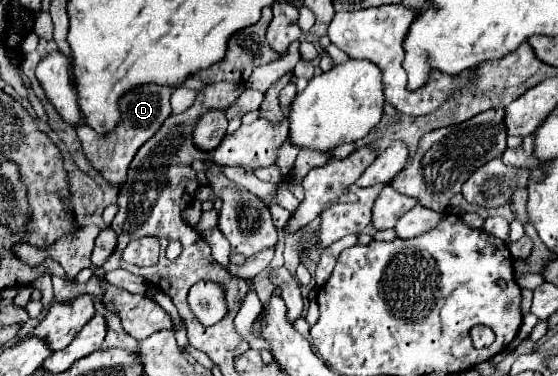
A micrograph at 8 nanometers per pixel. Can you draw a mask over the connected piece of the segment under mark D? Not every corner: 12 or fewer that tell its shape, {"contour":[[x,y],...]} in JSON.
{"contour":[[171,87],[121,97],[107,137],[77,127],[85,157],[109,185],[125,183],[137,149],[169,117]]}

